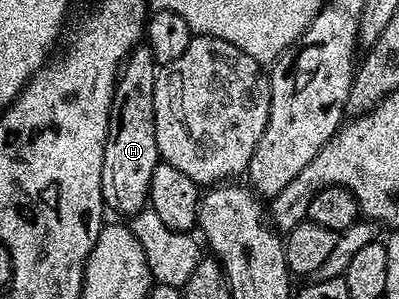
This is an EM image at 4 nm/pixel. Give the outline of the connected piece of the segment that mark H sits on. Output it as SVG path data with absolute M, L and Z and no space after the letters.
M139 46L126 57L118 74L118 79L114 81L114 97L112 98L112 106L110 107L110 121L108 122L108 134L106 135L106 145L104 146L104 166L100 170L100 190L102 191L102 203L107 209L110 208L120 215L126 216L122 218L130 218L135 214L143 211L147 207L150 198L150 183L152 182L152 170L156 170L156 166L160 162L158 147L156 146L156 118L154 117L154 91L156 90L156 78L158 77L158 68L154 62L152 50L145 46Z

